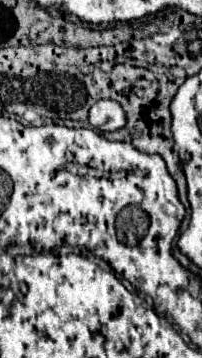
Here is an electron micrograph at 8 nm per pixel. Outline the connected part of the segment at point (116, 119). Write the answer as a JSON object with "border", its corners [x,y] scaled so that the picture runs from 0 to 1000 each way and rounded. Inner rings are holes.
{"border":[[[490,279],[460,291],[460,302],[441,313],[441,341],[460,358],[480,358],[500,369],[559,369],[629,346],[629,324],[589,285]]]}

